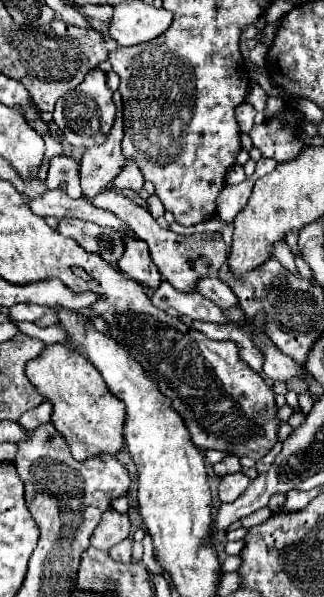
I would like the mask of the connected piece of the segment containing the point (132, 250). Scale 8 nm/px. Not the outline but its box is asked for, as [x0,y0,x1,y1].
[118,238,162,290]

